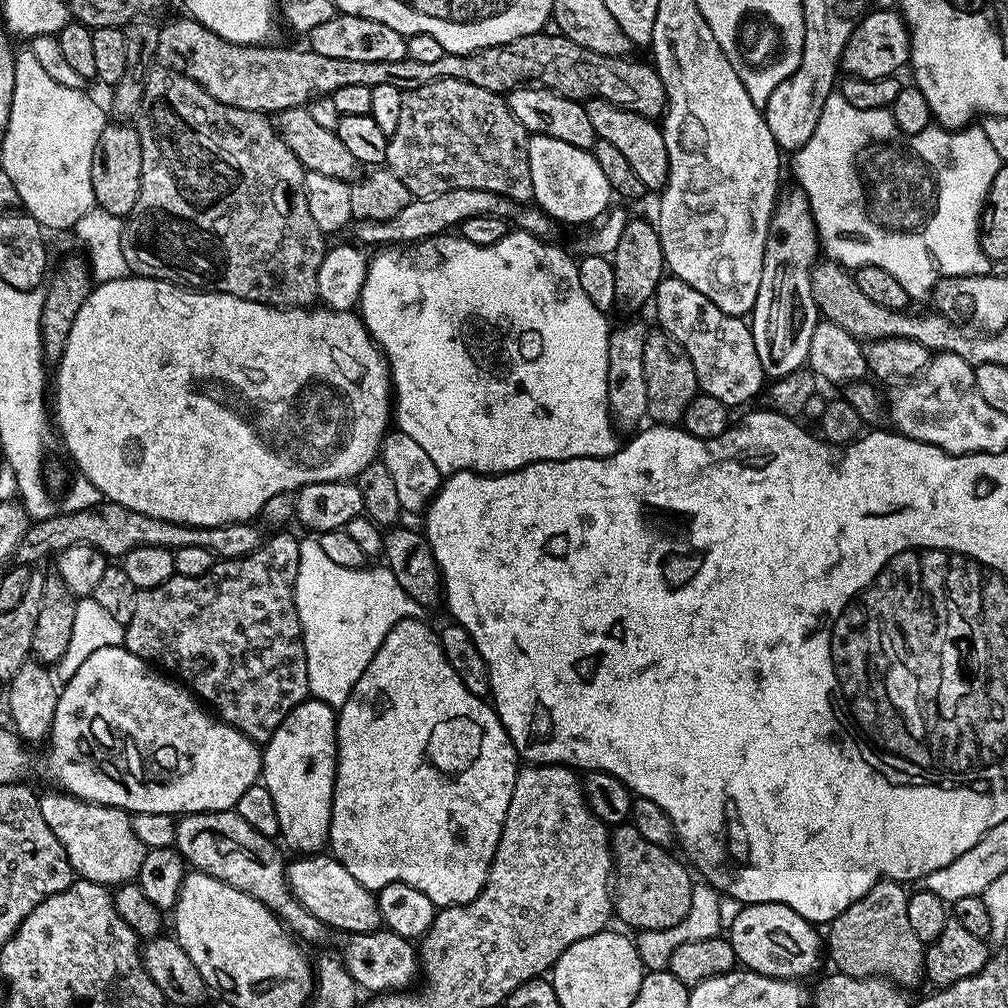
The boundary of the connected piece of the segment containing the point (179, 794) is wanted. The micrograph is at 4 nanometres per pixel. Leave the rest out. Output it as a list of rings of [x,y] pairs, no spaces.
[[[115,643],[107,644],[105,648],[95,648],[84,656],[82,666],[78,666],[78,670],[71,673],[67,680],[68,685],[63,685],[50,733],[52,753],[48,756],[48,772],[60,783],[57,785],[72,796],[77,796],[80,800],[91,800],[94,804],[109,804],[112,808],[122,808],[129,814],[149,812],[175,817],[177,814],[189,812],[233,811],[242,794],[246,794],[246,790],[250,790],[250,786],[254,786],[261,779],[262,752],[257,741],[227,720],[217,718],[179,679],[157,670],[149,661],[134,655],[128,648],[117,646]]]

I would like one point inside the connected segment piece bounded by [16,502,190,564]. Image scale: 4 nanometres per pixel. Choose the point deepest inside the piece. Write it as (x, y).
(114, 529)

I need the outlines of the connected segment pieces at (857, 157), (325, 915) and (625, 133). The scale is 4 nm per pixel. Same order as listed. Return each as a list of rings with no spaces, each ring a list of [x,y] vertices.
[[[836,94],[828,99],[822,114],[818,118],[818,126],[814,130],[814,136],[806,146],[796,149],[792,160],[792,172],[796,175],[799,191],[808,197],[811,204],[811,214],[815,220],[817,233],[822,240],[823,251],[828,251],[835,263],[845,269],[852,268],[881,268],[889,272],[914,299],[920,300],[924,295],[929,295],[937,283],[945,277],[952,276],[986,276],[992,271],[993,261],[988,259],[987,252],[982,247],[982,213],[988,202],[988,191],[996,180],[1001,170],[1002,161],[1000,155],[994,150],[990,138],[986,138],[983,127],[972,126],[967,129],[968,140],[964,134],[953,134],[949,129],[939,126],[929,126],[924,132],[905,133],[896,125],[896,120],[891,116],[888,108],[859,108],[850,106],[846,98]]]
[[[304,854],[287,865],[288,885],[292,888],[292,893],[296,895],[296,901],[306,910],[310,910],[316,918],[324,923],[329,929],[341,928],[344,934],[355,934],[357,932],[375,932],[381,927],[380,901],[374,895],[373,889],[362,886],[346,866],[342,866],[339,860],[331,854]]]
[[[599,98],[589,99],[586,104],[586,119],[592,124],[592,132],[599,139],[610,142],[610,146],[625,156],[626,162],[630,162],[630,170],[644,183],[645,189],[660,190],[668,182],[668,151],[664,133],[657,121],[655,124],[636,112],[639,111],[610,104]]]

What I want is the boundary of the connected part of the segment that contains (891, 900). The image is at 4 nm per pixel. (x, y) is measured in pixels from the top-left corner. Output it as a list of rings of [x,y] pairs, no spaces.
[[[881,879],[862,899],[831,921],[826,934],[826,952],[846,976],[882,976],[894,984],[909,986],[925,975],[926,945],[910,927],[906,914],[909,893],[903,883]]]

